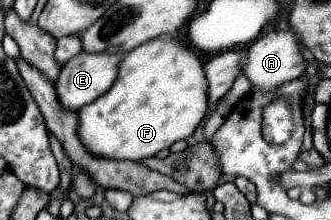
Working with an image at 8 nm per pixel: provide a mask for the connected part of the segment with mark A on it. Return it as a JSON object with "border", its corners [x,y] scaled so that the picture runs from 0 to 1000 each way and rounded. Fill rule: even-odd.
{"border":[[[819,141],[782,168],[776,186],[752,195],[740,214],[740,268],[728,286],[728,323],[758,377],[758,423],[813,423],[819,405],[837,405],[843,386],[909,350],[909,332],[921,323],[921,277],[897,214],[891,150],[885,141],[837,141],[837,150]]]}

